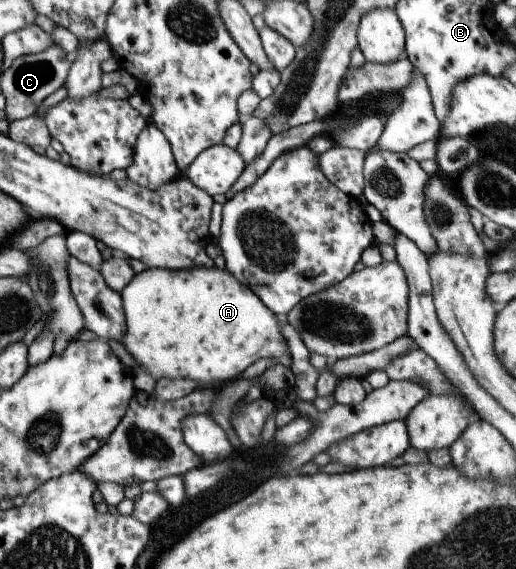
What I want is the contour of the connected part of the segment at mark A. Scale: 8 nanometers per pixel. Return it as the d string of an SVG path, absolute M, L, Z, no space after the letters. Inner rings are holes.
M147 268L122 289L122 308L126 317L126 336L122 344L136 360L138 366L158 380L159 378L187 378L200 385L233 381L257 360L268 358L286 368L292 364L286 339L280 332L285 319L270 312L262 300L242 282L238 282L228 269L194 268L194 270L168 270Z

